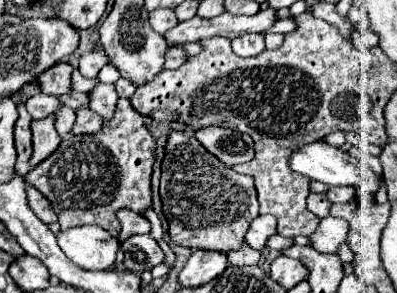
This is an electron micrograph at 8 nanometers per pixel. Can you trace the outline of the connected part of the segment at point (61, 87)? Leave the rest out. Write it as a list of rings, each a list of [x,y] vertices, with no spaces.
[[[69,63],[53,65],[51,69],[47,69],[47,73],[37,77],[41,83],[41,91],[45,95],[55,95],[55,97],[71,93],[71,73],[73,67]]]

